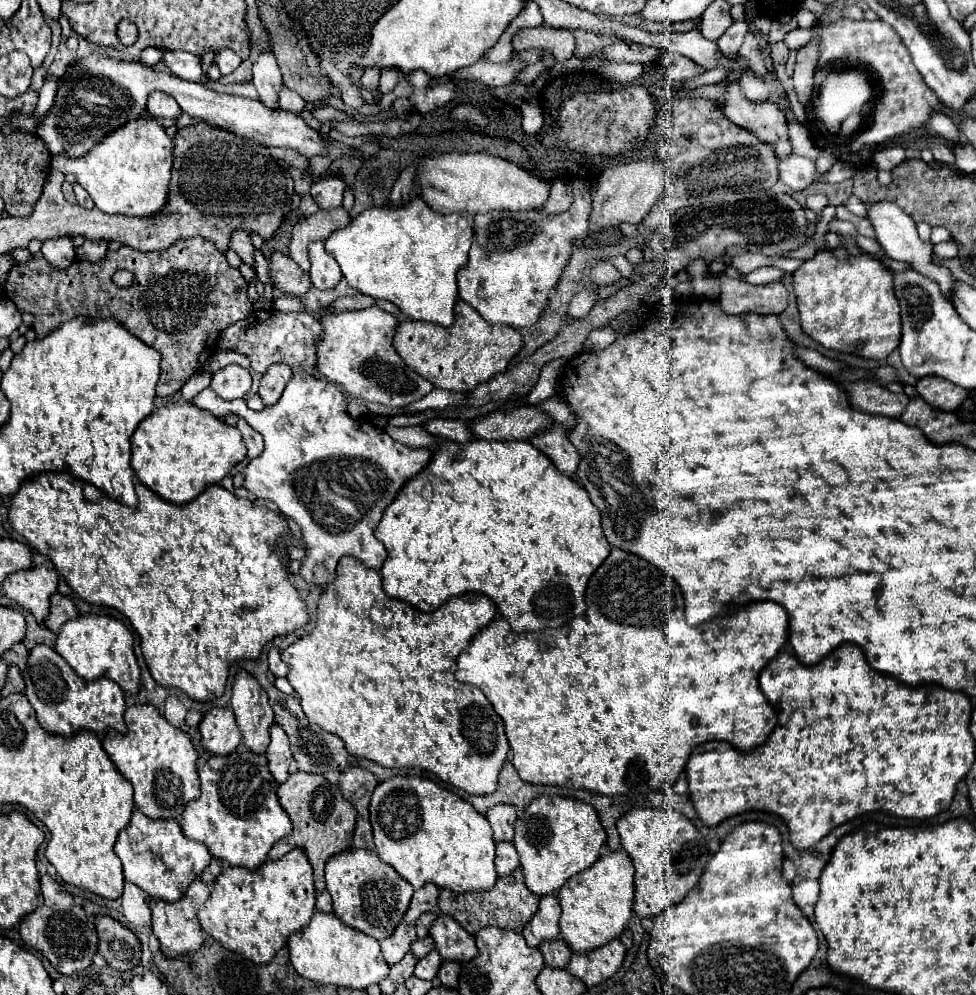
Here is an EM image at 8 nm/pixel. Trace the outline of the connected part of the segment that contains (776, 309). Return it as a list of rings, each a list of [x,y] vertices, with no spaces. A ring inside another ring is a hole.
[[[726,276],[720,304],[728,314],[780,314],[788,304],[788,290],[782,282],[754,286],[742,278],[734,280]]]

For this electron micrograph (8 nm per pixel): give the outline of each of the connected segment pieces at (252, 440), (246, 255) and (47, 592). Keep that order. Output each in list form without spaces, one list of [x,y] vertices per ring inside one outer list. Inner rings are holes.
[[[238,420],[238,430],[242,432],[242,438],[244,438],[244,444],[246,444],[246,448],[248,448],[248,460],[252,460],[252,458],[256,458],[256,456],[260,456],[260,452],[262,452],[262,448],[264,448],[264,442],[262,442],[262,436],[246,422],[246,420]]]
[[[234,230],[232,236],[230,236],[230,248],[234,252],[238,252],[238,256],[246,262],[246,264],[252,264],[254,262],[254,246],[250,242],[250,236],[244,232],[244,230]]]
[[[48,560],[42,566],[10,574],[4,580],[4,592],[10,600],[30,610],[42,624],[48,616],[48,598],[57,592],[59,578],[54,565]]]

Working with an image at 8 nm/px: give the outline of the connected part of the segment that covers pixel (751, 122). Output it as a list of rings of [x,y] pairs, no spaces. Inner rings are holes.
[[[722,82],[724,102],[718,104],[722,114],[734,124],[754,132],[760,140],[772,144],[776,156],[788,156],[792,152],[788,140],[788,120],[784,112],[770,100],[748,100],[736,82]]]

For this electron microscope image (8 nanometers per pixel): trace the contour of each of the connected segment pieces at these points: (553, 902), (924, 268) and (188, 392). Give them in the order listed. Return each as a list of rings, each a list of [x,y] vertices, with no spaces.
[[[554,894],[542,896],[538,912],[530,918],[530,922],[524,926],[522,936],[526,938],[528,946],[538,946],[542,940],[560,938],[560,904]]]
[[[882,200],[882,202],[864,202],[866,206],[866,214],[868,214],[868,220],[876,232],[876,240],[880,242],[880,246],[884,248],[884,252],[894,258],[894,260],[902,260],[902,262],[908,262],[916,272],[932,278],[938,282],[940,290],[944,296],[950,296],[952,292],[952,284],[954,284],[954,278],[950,274],[948,268],[942,268],[942,266],[936,266],[934,264],[934,258],[932,258],[932,244],[928,242],[922,242],[918,238],[918,232],[916,232],[916,224],[914,220],[904,214],[894,202],[888,202],[888,200]]]
[[[196,372],[184,386],[182,386],[182,390],[180,390],[180,394],[182,394],[182,400],[186,400],[186,402],[190,402],[192,398],[196,398],[204,388],[208,388],[210,386],[210,372]]]

